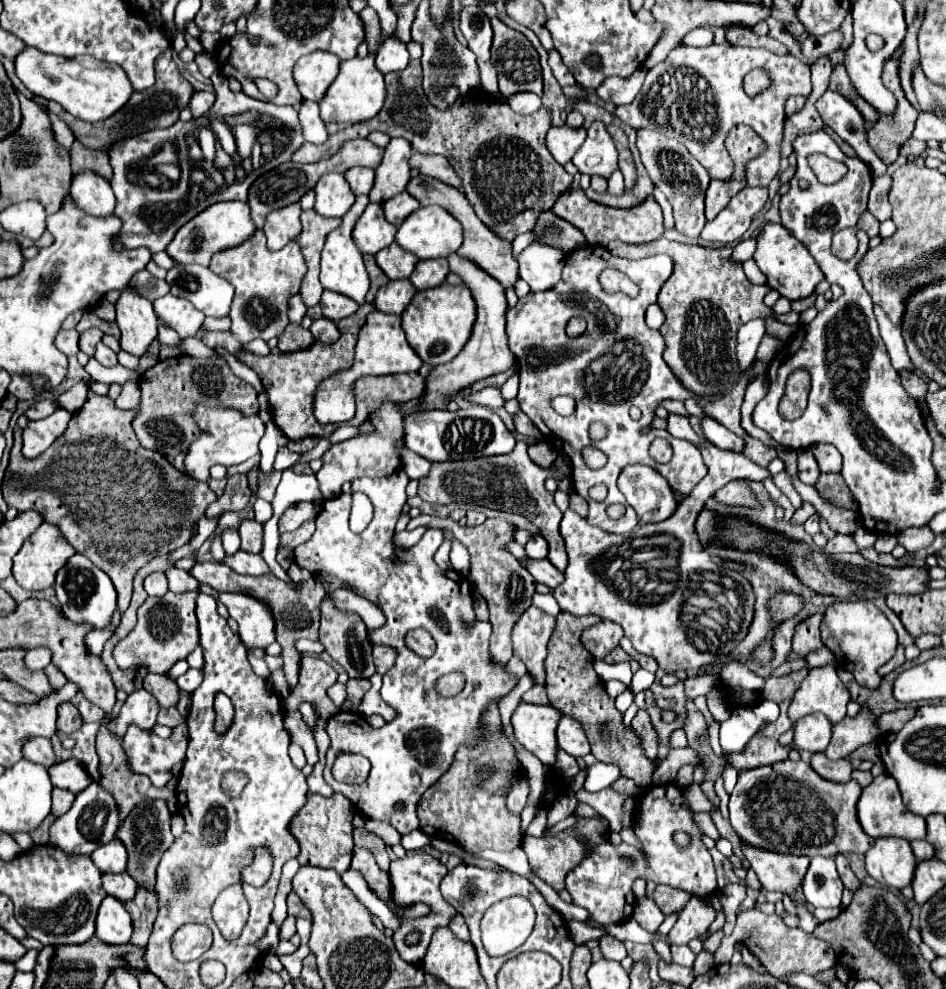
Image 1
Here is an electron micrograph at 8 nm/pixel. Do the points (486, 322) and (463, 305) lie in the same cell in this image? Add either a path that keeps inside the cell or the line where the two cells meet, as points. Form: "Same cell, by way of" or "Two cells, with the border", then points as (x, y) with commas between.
Two cells, with the border (448, 362), (457, 357), (463, 350), (463, 347), (469, 342), (474, 322), (477, 320), (476, 301), (469, 287), (464, 284)

